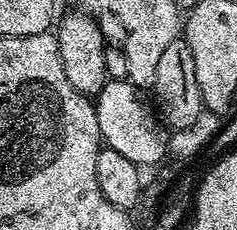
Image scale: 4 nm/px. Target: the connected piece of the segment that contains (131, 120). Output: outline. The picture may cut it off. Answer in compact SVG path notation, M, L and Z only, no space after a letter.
M107 79L104 90L100 90L100 94L96 97L94 105L96 118L100 122L100 134L105 147L116 150L117 153L139 166L145 166L145 164L158 166L168 156L168 132L160 123L155 109L151 105L149 108L142 101L142 96L140 89L131 84L129 79Z

